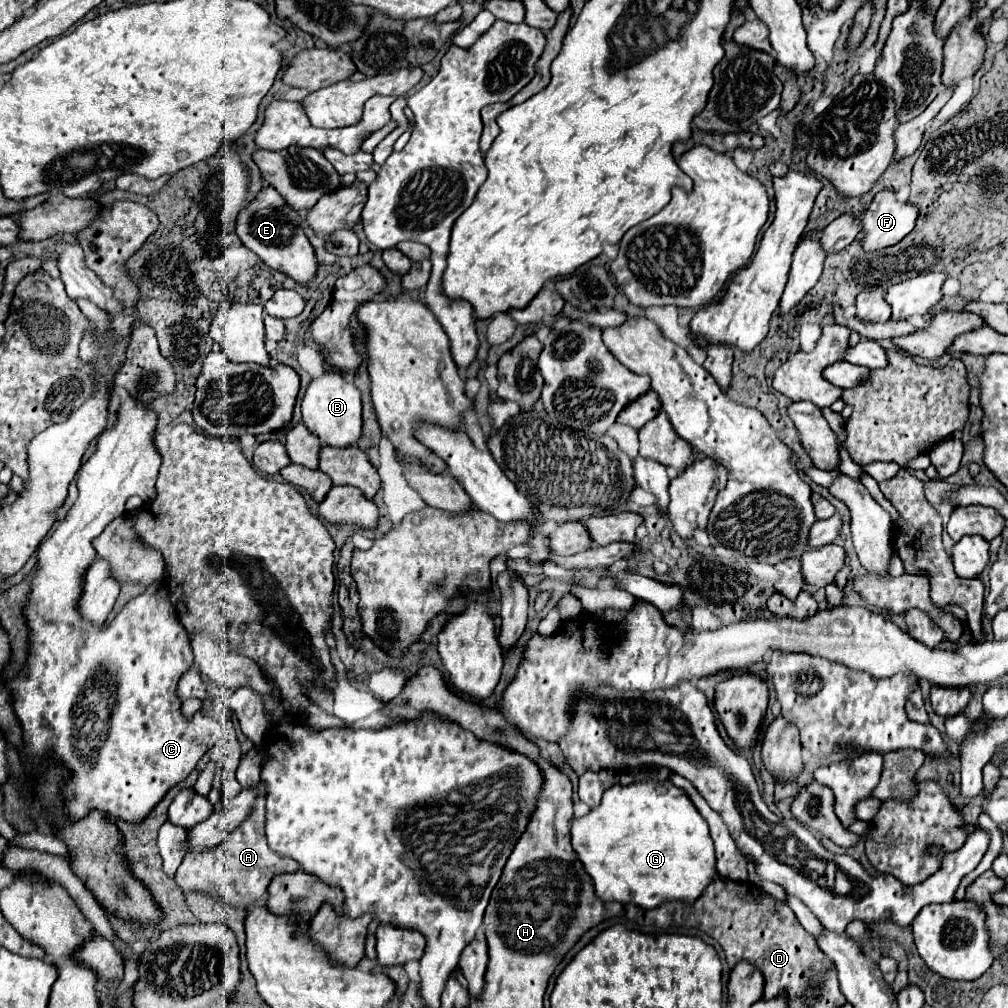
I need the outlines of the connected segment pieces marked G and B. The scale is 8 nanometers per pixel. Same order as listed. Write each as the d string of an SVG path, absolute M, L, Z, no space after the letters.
M645 780L645 782L633 782L629 786L611 786L605 794L603 794L603 800L597 808L593 808L589 814L581 816L581 818L575 818L573 824L571 824L571 840L573 840L573 848L575 852L579 854L579 860L583 862L585 870L591 874L593 882L595 882L595 892L601 900L609 902L609 900L615 900L615 902L635 902L637 906L641 908L657 908L659 904L663 902L695 902L697 896L701 896L703 888L707 888L707 882L711 882L711 878L717 876L717 858L715 858L715 848L713 848L713 840L711 840L711 834L709 834L709 824L707 820L699 814L699 810L695 808L695 804L691 802L691 798L685 794L683 788L677 788L673 782L669 780L663 780L663 782L655 782L655 780Z
M329 370L321 378L311 380L301 402L301 412L303 424L309 428L309 432L319 436L323 446L349 448L361 438L361 394L339 372Z

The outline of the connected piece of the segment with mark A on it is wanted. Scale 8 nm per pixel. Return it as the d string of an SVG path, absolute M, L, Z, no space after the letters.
M259 798L253 806L249 818L215 848L205 848L201 852L189 852L175 872L175 884L183 892L207 892L217 900L227 902L235 908L249 908L253 902L267 894L267 886L273 876L285 872L297 872L299 864L291 858L279 856L267 844L265 836L265 798Z

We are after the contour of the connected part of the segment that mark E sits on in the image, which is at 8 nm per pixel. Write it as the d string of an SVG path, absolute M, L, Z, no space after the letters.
M271 186L263 188L257 194L257 198L247 208L243 208L239 212L239 216L237 216L237 236L271 270L283 272L299 284L311 284L311 280L315 280L319 262L317 262L317 256L315 256L315 248L311 246L311 242L305 236L303 220L299 218L299 214L293 208L287 206L283 196L275 188L271 188Z

